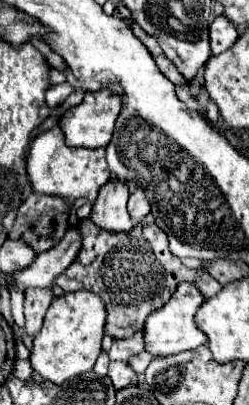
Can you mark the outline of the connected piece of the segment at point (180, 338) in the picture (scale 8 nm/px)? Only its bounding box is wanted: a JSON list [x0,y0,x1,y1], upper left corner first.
[143,282,207,356]

